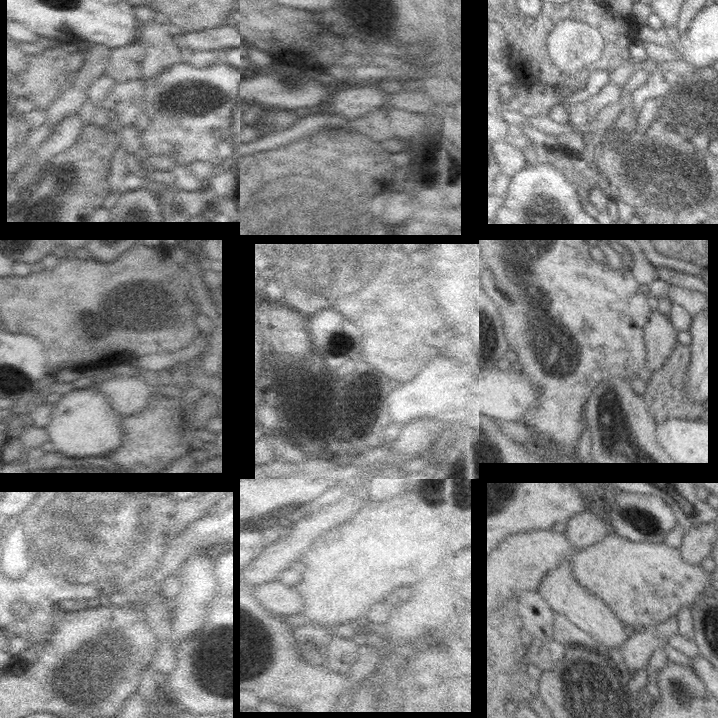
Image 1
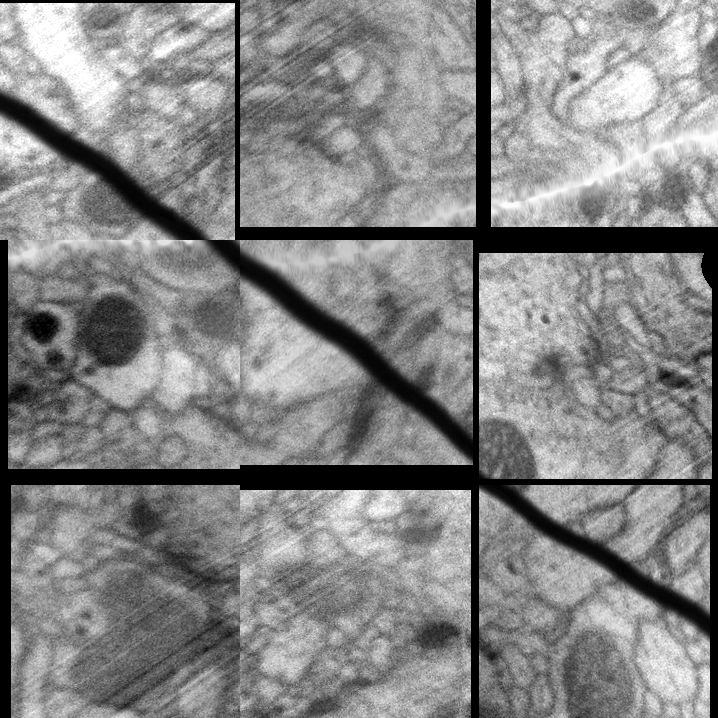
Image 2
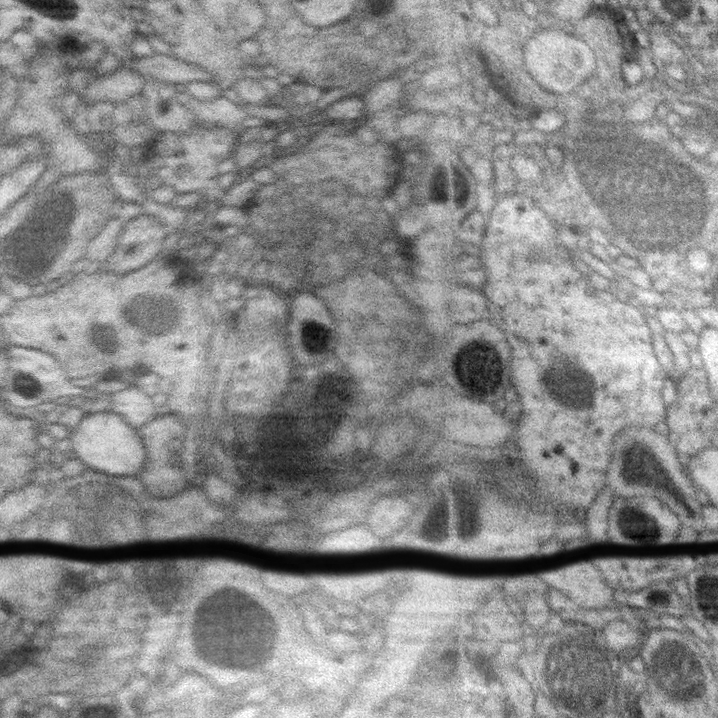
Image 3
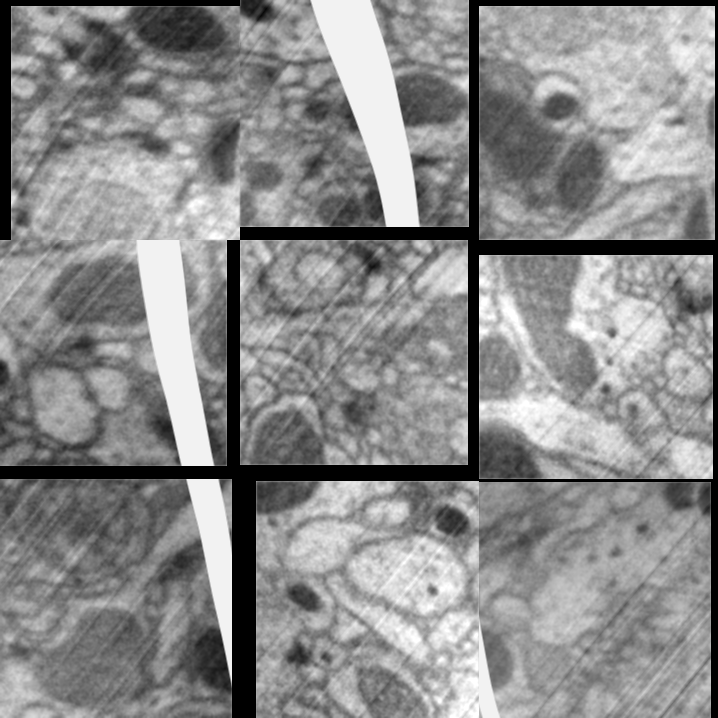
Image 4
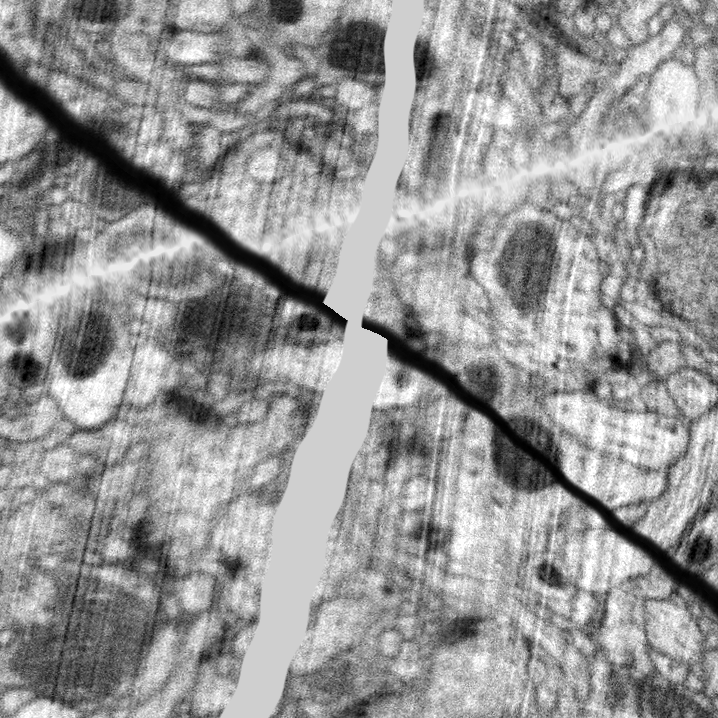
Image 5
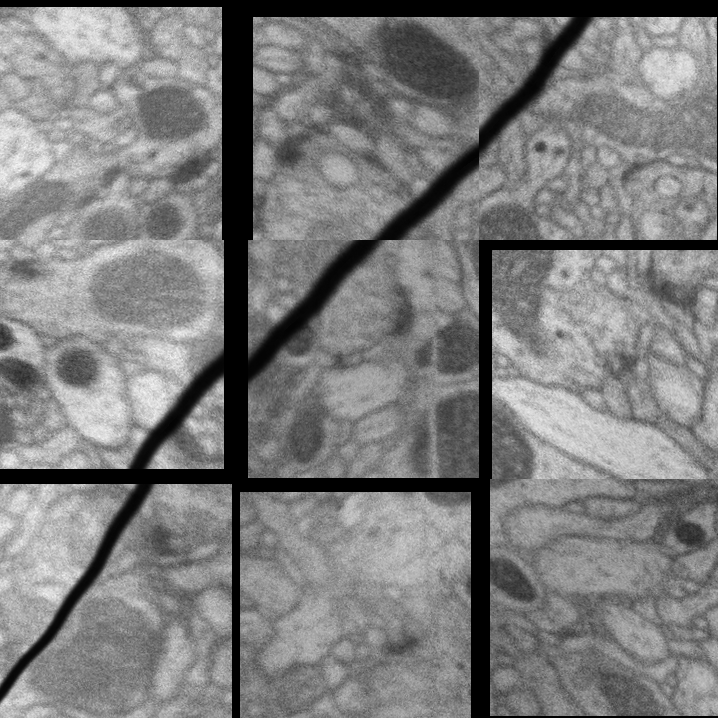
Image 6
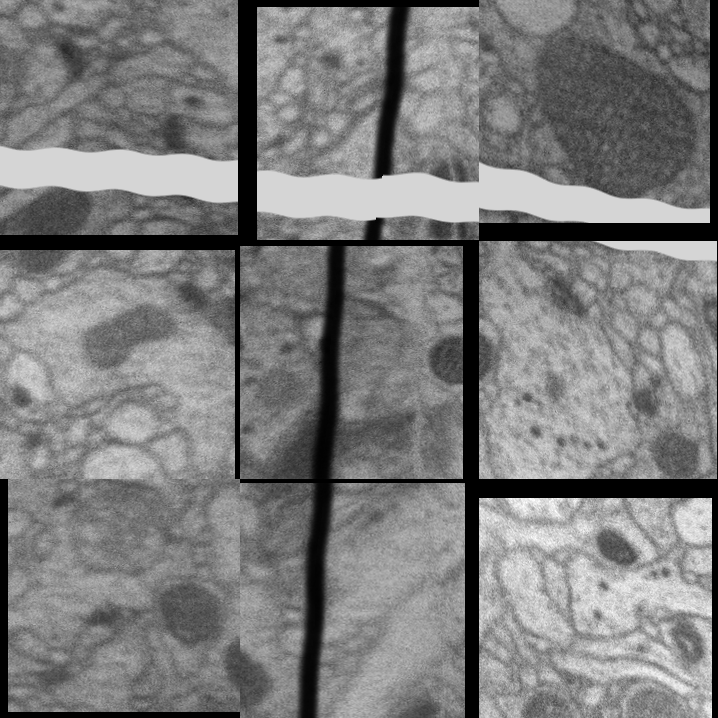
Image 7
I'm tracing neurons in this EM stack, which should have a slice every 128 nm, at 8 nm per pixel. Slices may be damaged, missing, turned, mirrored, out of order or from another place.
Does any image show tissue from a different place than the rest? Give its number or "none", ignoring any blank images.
none

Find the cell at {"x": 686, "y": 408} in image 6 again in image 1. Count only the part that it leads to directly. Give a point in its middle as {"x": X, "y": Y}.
{"x": 663, "y": 339}

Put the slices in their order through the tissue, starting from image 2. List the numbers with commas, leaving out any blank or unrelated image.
2, 5, 6, 4, 1, 3, 7

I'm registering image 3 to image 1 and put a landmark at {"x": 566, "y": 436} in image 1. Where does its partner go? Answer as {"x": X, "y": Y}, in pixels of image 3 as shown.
{"x": 584, "y": 465}

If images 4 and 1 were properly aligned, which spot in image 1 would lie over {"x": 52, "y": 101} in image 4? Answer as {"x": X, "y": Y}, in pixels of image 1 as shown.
{"x": 252, "y": 87}

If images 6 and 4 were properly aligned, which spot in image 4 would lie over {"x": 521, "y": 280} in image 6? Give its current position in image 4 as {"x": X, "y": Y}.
{"x": 549, "y": 286}

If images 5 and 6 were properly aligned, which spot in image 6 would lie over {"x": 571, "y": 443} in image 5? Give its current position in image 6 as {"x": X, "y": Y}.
{"x": 550, "y": 435}

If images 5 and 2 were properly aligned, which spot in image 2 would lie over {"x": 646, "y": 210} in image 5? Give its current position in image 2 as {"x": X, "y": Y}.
{"x": 640, "y": 202}

